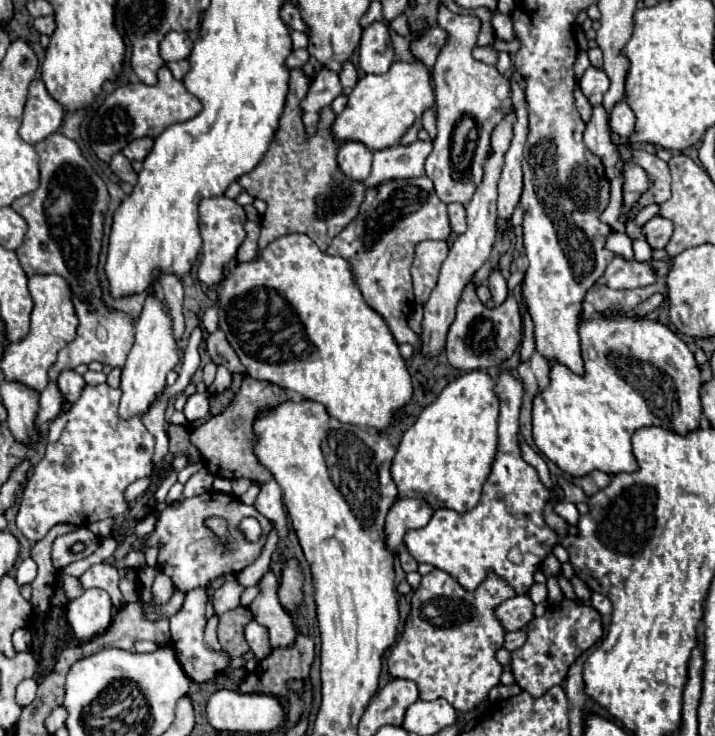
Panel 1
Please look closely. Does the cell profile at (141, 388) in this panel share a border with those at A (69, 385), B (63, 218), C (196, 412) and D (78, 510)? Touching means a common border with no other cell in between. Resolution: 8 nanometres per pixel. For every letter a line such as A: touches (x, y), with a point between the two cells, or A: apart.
A: apart
B: touches (132, 344)
C: apart
D: touches (119, 405)

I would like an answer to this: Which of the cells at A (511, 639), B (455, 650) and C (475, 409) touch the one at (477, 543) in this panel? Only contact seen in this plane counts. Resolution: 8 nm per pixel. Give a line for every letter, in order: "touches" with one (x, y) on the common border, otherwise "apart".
A: apart
B: touches (480, 582)
C: touches (492, 462)

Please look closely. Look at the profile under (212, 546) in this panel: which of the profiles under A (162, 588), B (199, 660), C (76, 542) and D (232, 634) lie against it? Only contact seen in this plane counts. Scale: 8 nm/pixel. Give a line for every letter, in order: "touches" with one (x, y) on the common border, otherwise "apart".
A: touches (168, 577)
B: touches (194, 588)
C: apart
D: apart

